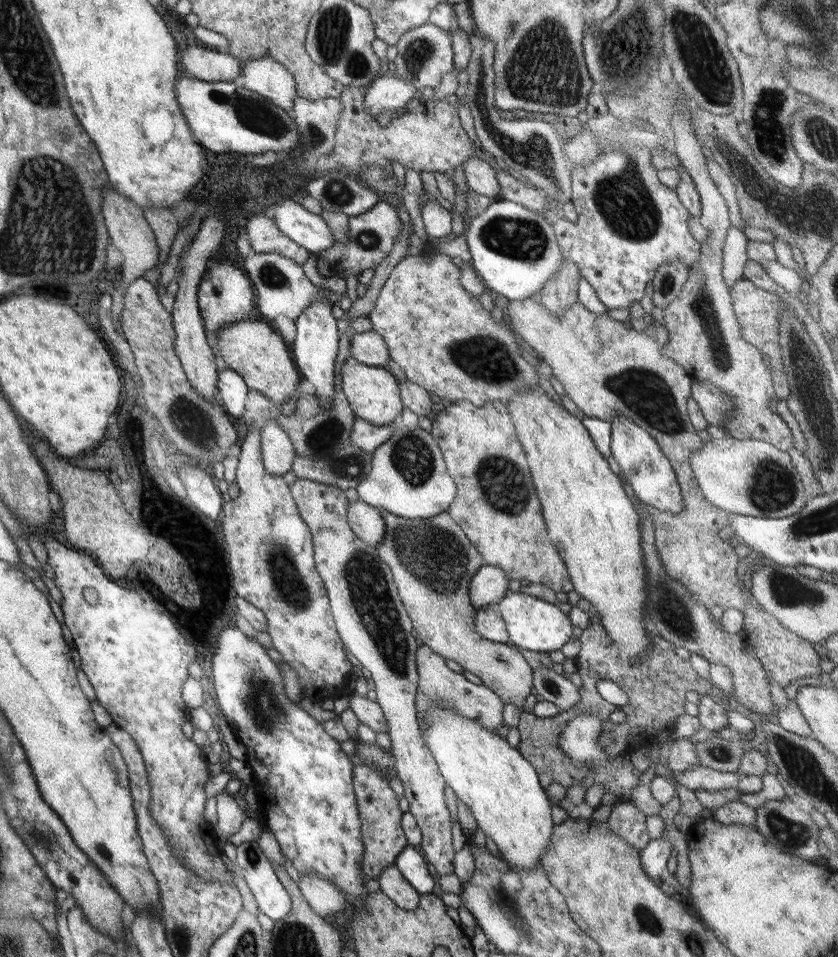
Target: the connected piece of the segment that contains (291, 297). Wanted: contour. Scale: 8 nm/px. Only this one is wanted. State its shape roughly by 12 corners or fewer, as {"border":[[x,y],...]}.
{"border":[[280,254],[239,264],[253,287],[255,312],[294,321],[323,287]]}

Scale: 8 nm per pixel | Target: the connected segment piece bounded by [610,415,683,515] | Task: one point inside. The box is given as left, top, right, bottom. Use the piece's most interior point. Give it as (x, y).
(649, 475)

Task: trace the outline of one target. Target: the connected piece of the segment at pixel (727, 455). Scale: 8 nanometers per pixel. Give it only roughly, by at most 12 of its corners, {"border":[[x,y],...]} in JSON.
{"border":[[725,436],[689,456],[704,501],[783,518],[807,502],[786,452]]}

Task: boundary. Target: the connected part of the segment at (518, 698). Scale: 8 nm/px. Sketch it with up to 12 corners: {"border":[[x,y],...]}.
{"border":[[446,512],[374,549],[419,644],[524,710],[531,667],[475,632],[484,565]]}

